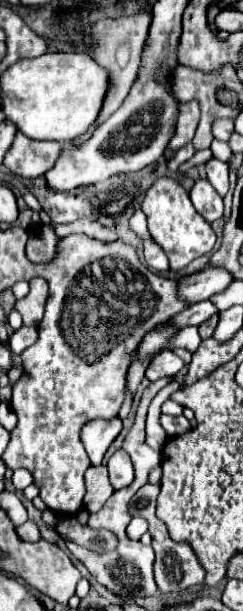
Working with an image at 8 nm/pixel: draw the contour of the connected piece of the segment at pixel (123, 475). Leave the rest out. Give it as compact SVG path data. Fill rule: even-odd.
M117 450L109 458L107 468L109 468L109 480L115 490L125 488L127 484L133 482L133 464L131 464L131 458L125 450Z

